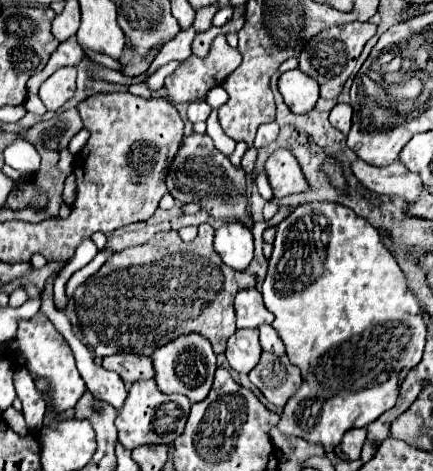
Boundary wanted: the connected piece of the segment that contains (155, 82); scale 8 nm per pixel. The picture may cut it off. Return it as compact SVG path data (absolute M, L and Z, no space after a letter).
M173 61L173 63L167 63L165 67L161 67L157 73L153 73L153 75L149 77L149 89L159 89L159 87L163 85L165 77L167 77L167 75L171 75L179 65L181 65L179 61Z

